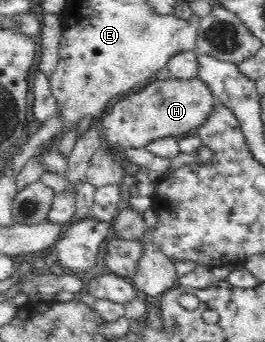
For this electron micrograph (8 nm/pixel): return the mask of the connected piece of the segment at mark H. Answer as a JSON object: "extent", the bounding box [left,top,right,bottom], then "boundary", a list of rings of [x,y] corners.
{"extent":[99,77,213,149],"boundary":[[[168,77],[166,79],[155,78],[148,82],[145,87],[138,92],[125,94],[124,99],[116,102],[110,110],[103,112],[99,117],[102,129],[100,134],[104,134],[106,145],[115,147],[120,145],[125,149],[145,148],[153,140],[164,137],[178,137],[195,132],[196,129],[208,118],[213,106],[213,96],[208,87],[199,78],[192,80],[178,80]]]}

